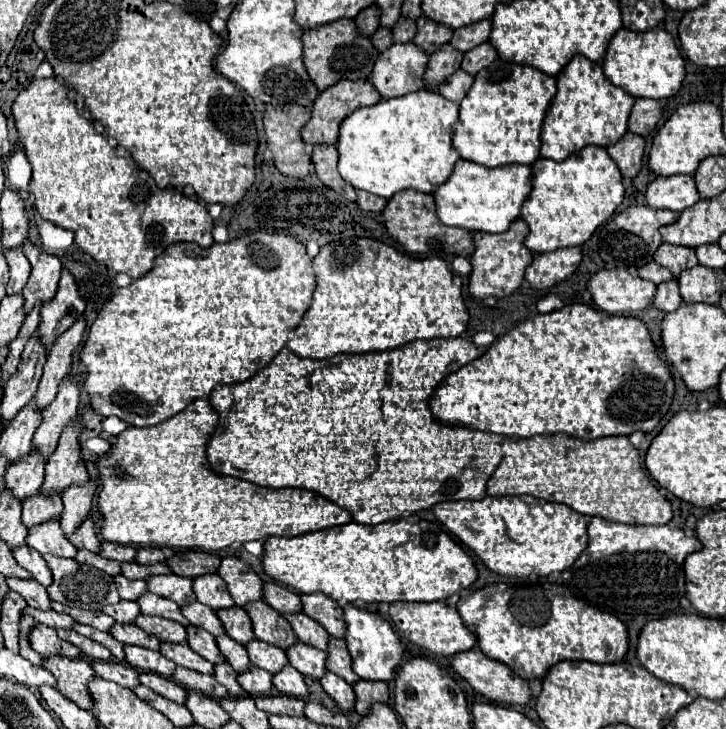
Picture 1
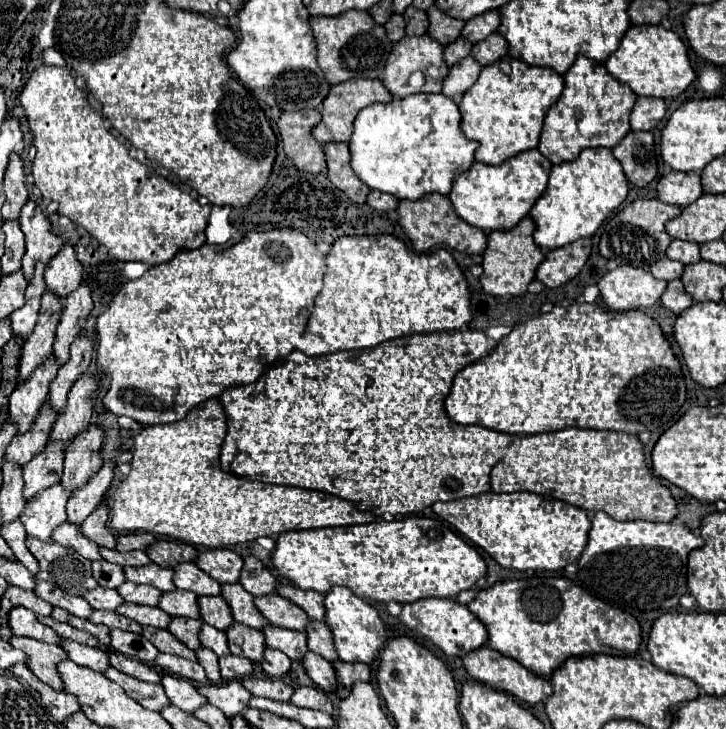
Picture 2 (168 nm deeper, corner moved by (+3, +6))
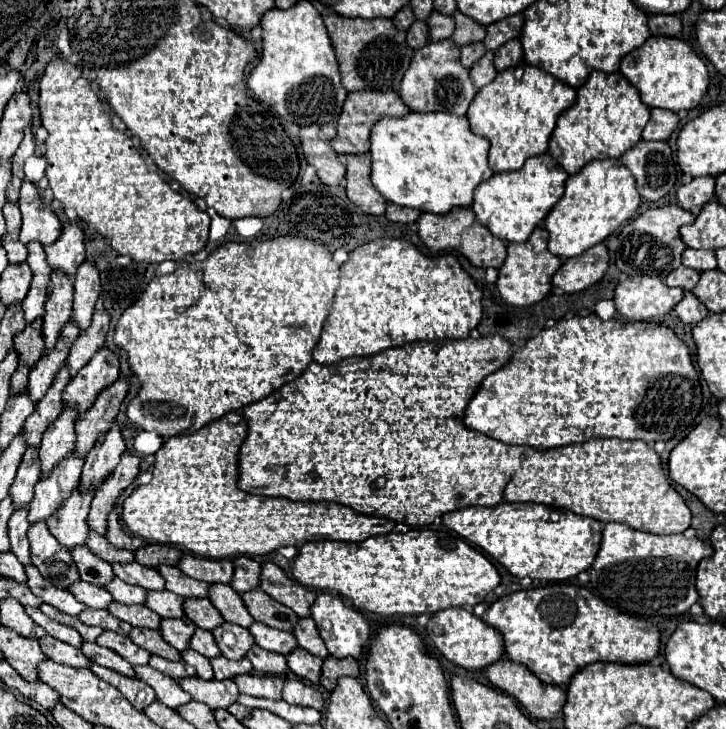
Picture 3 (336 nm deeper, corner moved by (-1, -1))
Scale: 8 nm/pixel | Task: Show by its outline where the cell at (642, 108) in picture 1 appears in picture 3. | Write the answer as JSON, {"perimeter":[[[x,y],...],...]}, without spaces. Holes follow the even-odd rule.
{"perimeter":[[[652,109],[650,111],[650,121],[642,131],[642,139],[646,141],[666,141],[672,131],[678,127],[680,119],[676,113],[668,109]]]}

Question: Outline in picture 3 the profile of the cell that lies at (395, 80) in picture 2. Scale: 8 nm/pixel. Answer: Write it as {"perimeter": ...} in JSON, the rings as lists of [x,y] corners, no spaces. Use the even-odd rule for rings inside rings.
{"perimeter":[[[444,39],[436,43],[426,43],[414,51],[414,57],[400,83],[400,99],[412,111],[448,111],[456,115],[466,115],[470,101],[476,95],[476,87],[468,77],[468,69],[460,65],[460,49],[452,45],[454,41]]]}

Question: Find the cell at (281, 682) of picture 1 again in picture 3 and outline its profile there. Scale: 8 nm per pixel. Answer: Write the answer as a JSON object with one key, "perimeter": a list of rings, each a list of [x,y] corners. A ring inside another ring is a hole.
{"perimeter":[[[254,645],[246,659],[252,661],[254,669],[264,673],[264,675],[284,675],[288,671],[288,663],[286,663],[286,657],[280,655],[280,653],[272,653],[272,651],[264,651],[262,647]]]}

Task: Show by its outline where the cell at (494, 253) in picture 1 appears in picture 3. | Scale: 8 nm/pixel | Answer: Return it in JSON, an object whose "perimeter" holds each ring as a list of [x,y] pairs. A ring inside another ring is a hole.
{"perimeter":[[[536,227],[524,243],[508,245],[508,255],[504,265],[498,269],[498,281],[496,281],[498,293],[506,303],[514,307],[528,307],[542,301],[550,293],[552,275],[558,271],[562,261],[548,251],[546,241],[548,241],[548,231],[544,227]]]}

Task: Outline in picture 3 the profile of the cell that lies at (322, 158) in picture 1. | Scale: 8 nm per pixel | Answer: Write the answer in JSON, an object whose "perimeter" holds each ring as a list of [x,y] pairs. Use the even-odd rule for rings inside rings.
{"perimeter":[[[346,155],[346,195],[368,215],[382,215],[386,209],[386,199],[370,183],[370,157]]]}

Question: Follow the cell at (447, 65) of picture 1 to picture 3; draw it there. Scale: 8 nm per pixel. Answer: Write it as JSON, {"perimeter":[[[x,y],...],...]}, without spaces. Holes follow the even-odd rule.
{"perimeter":[[[474,43],[474,45],[464,45],[460,51],[462,51],[462,53],[460,53],[460,63],[462,63],[466,69],[470,69],[470,67],[486,53],[486,47],[484,47],[482,43]]]}

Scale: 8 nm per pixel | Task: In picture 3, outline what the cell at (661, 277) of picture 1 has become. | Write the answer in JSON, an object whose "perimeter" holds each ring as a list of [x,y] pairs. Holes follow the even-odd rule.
{"perimeter":[[[680,265],[678,269],[670,271],[668,277],[666,277],[666,283],[670,287],[682,287],[682,289],[692,289],[696,283],[698,283],[698,277],[700,273],[694,271],[694,269],[688,269],[684,265]]]}

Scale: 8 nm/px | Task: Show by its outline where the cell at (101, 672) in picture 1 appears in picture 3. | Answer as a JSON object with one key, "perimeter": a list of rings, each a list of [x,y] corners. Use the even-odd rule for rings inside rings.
{"perimeter":[[[44,635],[40,641],[40,647],[44,651],[44,655],[60,665],[70,665],[70,667],[90,667],[92,661],[88,661],[88,657],[84,657],[84,653],[80,653],[80,649],[66,645],[64,641],[56,641],[50,635]]]}

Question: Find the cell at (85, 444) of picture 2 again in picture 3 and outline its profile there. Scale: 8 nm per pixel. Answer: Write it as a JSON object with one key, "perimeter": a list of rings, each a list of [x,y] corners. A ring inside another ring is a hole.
{"perimeter":[[[118,379],[108,389],[104,389],[96,399],[96,403],[88,409],[88,413],[84,413],[76,421],[76,447],[74,447],[76,457],[84,459],[98,441],[98,437],[108,433],[120,409],[122,399],[126,397],[126,391],[128,391],[128,383]]]}

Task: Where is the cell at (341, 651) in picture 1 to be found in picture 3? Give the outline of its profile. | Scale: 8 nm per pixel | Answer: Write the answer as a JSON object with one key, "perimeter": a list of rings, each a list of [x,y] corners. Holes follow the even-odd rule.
{"perimeter":[[[312,617],[300,619],[296,629],[294,629],[294,635],[296,635],[298,645],[302,649],[306,649],[308,653],[312,653],[316,657],[322,657],[322,659],[330,655],[324,641],[322,641],[322,637],[320,637],[320,633],[318,633],[318,629],[316,629],[316,623],[312,621]]]}

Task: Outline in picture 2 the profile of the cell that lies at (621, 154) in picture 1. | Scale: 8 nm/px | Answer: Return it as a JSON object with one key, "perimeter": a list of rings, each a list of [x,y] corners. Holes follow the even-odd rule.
{"perimeter":[[[628,132],[626,138],[612,148],[612,152],[634,186],[644,188],[656,178],[658,148],[652,132]]]}

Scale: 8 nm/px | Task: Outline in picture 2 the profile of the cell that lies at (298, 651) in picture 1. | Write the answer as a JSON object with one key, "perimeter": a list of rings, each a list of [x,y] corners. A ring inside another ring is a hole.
{"perimeter":[[[264,626],[264,642],[270,648],[282,650],[290,660],[300,660],[306,652],[306,638],[304,632],[296,632],[296,630],[286,630],[286,628],[278,628],[278,626]]]}

